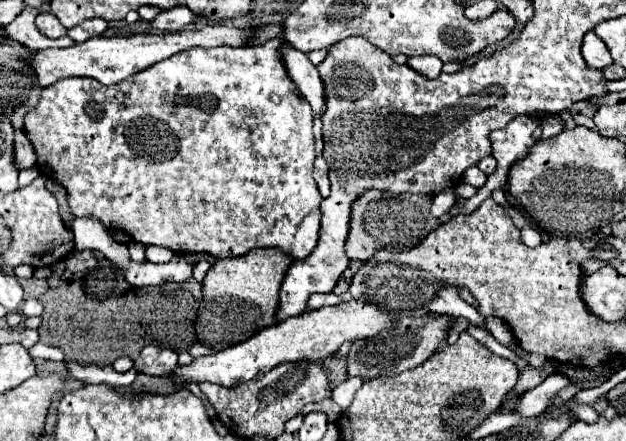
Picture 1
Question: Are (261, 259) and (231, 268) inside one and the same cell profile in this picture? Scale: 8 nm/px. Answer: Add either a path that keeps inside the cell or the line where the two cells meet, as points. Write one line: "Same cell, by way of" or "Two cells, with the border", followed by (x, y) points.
Same cell, by way of (251, 262), (245, 267)

